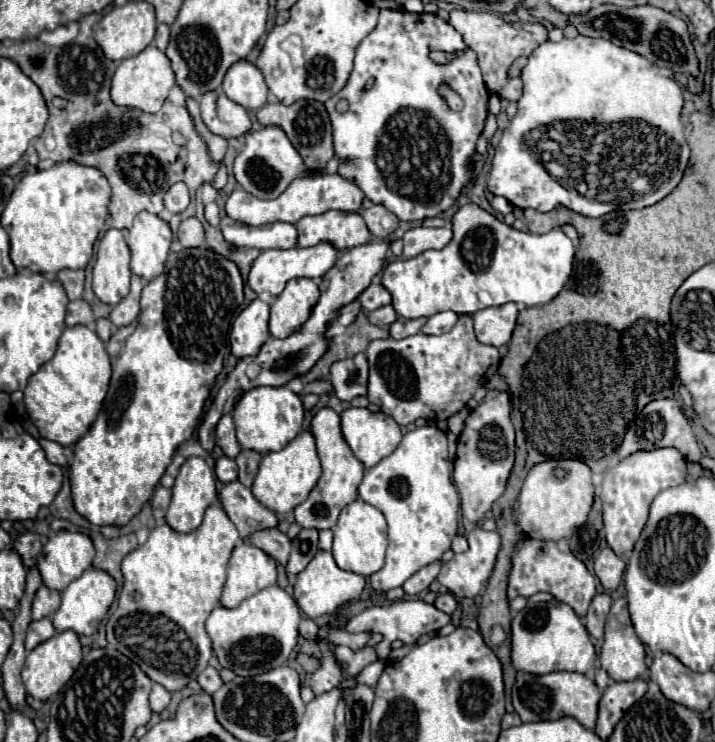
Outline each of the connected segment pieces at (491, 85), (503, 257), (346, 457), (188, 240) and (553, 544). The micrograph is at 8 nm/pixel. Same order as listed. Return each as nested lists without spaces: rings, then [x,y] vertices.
[[[454,9],[450,13],[450,23],[462,35],[464,43],[472,51],[476,51],[478,65],[488,91],[506,101],[518,101],[522,97],[522,79],[508,77],[508,69],[518,57],[528,57],[540,43],[548,41],[548,29],[542,23],[506,22],[495,13],[462,9]]]
[[[468,203],[454,213],[452,231],[454,237],[444,249],[424,251],[412,259],[398,259],[384,267],[382,285],[390,291],[392,307],[396,309],[398,315],[406,319],[414,319],[414,317],[430,317],[434,313],[448,311],[448,309],[452,309],[458,315],[464,313],[472,315],[480,309],[504,305],[508,301],[524,303],[526,307],[544,305],[562,291],[562,287],[570,277],[572,261],[574,261],[574,243],[560,229],[552,229],[550,233],[544,235],[518,231],[506,225],[504,221],[496,219],[476,203]]]
[[[322,407],[314,415],[312,435],[316,439],[318,457],[322,461],[322,477],[318,479],[316,487],[310,491],[308,499],[294,509],[294,517],[300,527],[314,527],[314,529],[322,531],[322,529],[332,529],[336,525],[336,519],[338,519],[342,507],[346,507],[348,503],[352,503],[358,497],[358,485],[364,477],[364,467],[354,457],[348,443],[344,441],[342,431],[340,431],[340,415],[334,409]]]
[[[196,217],[184,219],[178,229],[178,241],[184,247],[202,247],[204,245],[204,229]]]
[[[526,539],[520,551],[514,555],[514,567],[508,581],[508,597],[530,597],[538,591],[552,593],[558,601],[570,605],[578,617],[586,615],[586,609],[596,595],[596,581],[594,575],[586,569],[586,565],[574,557],[574,553],[568,547],[566,539],[560,541],[538,541],[538,539]]]

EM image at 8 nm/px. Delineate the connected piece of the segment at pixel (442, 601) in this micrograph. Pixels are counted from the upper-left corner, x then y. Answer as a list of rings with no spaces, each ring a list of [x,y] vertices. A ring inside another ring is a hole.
[[[440,593],[440,595],[436,597],[434,605],[436,605],[440,611],[444,611],[444,613],[452,615],[458,603],[456,603],[456,599],[454,599],[454,595],[452,595],[452,593]]]

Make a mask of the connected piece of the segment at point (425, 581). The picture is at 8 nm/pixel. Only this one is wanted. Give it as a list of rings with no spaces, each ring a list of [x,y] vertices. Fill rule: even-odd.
[[[434,561],[434,563],[430,563],[430,565],[422,567],[422,569],[420,569],[418,573],[414,573],[410,579],[406,579],[406,583],[402,585],[404,593],[408,593],[408,595],[414,597],[414,595],[420,595],[420,593],[428,591],[428,587],[430,587],[430,583],[436,579],[440,567],[442,567],[440,561]]]

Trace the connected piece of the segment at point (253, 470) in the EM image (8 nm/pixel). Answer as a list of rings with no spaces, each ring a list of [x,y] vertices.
[[[242,449],[240,451],[240,457],[236,457],[236,463],[238,463],[238,481],[244,485],[244,487],[252,487],[252,481],[258,473],[258,467],[260,467],[260,459],[262,455],[256,453],[256,451],[248,451],[248,449]]]

